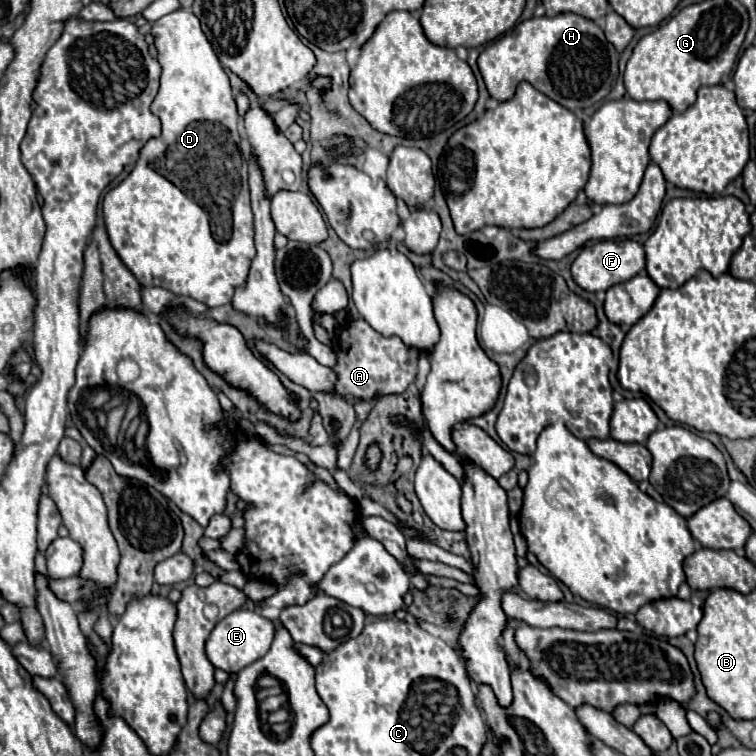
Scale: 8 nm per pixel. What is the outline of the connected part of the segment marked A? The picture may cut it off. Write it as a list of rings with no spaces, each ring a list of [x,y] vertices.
[[[363,318],[347,320],[345,324],[341,324],[335,332],[335,346],[337,346],[335,348],[337,364],[333,366],[333,372],[337,376],[335,392],[347,402],[355,400],[369,402],[373,398],[401,394],[419,374],[417,368],[419,352],[415,348],[405,346],[399,336],[383,336],[375,332]]]

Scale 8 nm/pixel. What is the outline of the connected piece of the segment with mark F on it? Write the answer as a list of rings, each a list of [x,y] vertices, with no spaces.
[[[601,240],[593,246],[585,246],[571,264],[573,280],[587,292],[607,290],[619,282],[625,282],[645,268],[645,250],[635,240]]]

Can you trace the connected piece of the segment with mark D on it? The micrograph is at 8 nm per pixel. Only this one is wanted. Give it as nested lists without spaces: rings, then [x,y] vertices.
[[[175,10],[153,22],[151,34],[155,36],[155,46],[159,50],[157,60],[163,68],[161,88],[151,104],[151,112],[159,116],[163,130],[159,138],[143,146],[131,174],[107,192],[103,200],[103,220],[111,246],[143,286],[161,286],[177,296],[189,296],[217,308],[231,302],[235,288],[245,286],[251,258],[255,256],[247,184],[249,162],[239,148],[239,114],[229,78],[195,14]]]

